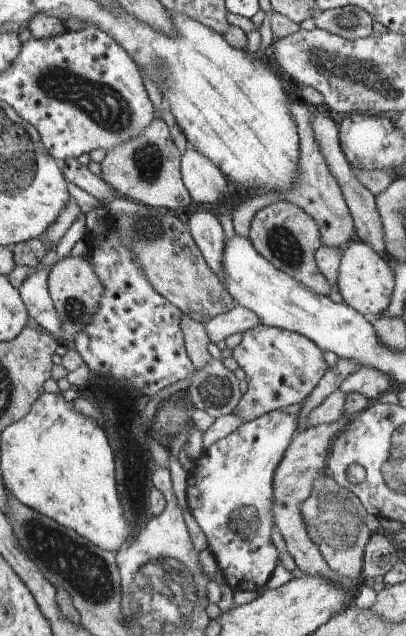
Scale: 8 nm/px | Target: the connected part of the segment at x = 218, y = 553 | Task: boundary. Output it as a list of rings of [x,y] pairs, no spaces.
[[[283,410],[269,412],[245,422],[225,439],[217,441],[195,461],[189,472],[186,489],[188,508],[205,534],[208,548],[222,571],[224,581],[234,592],[263,587],[279,562],[278,549],[271,539],[275,528],[272,510],[275,501],[274,480],[276,469],[297,432],[297,416]]]

